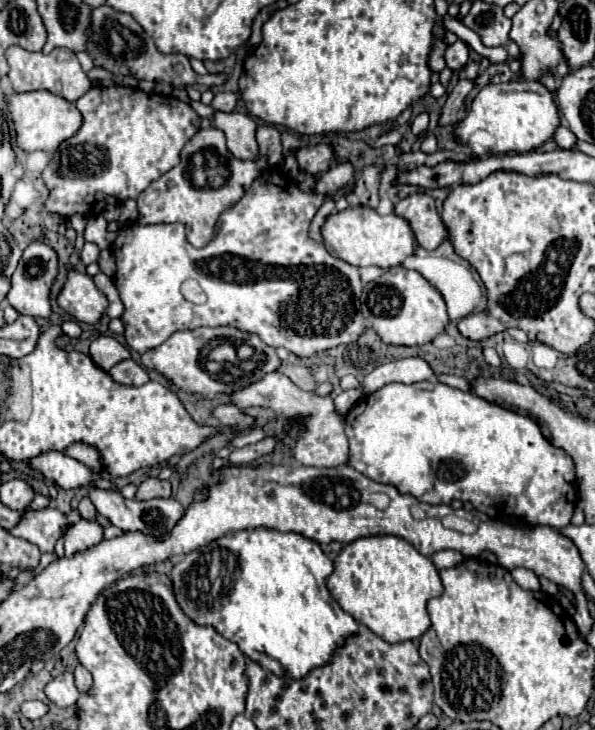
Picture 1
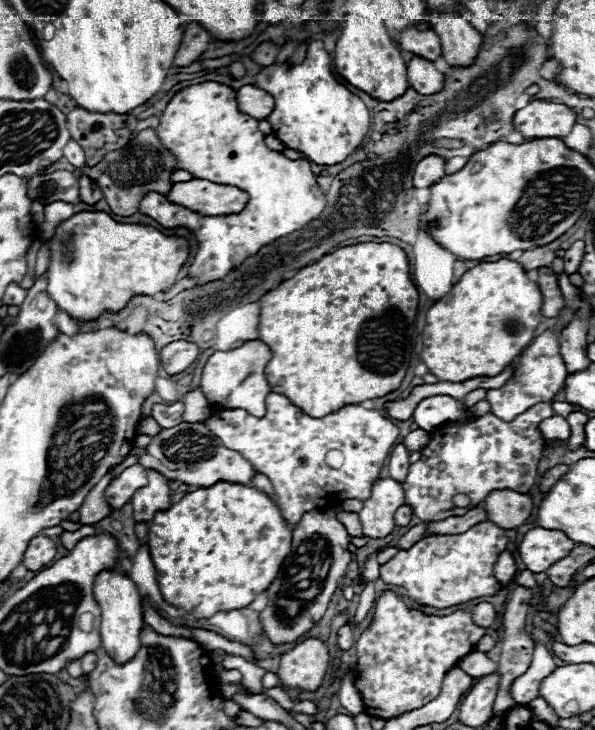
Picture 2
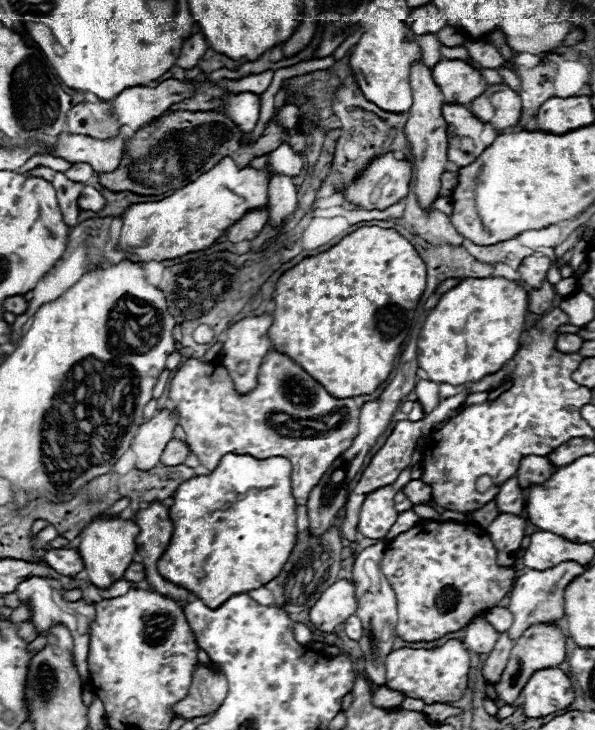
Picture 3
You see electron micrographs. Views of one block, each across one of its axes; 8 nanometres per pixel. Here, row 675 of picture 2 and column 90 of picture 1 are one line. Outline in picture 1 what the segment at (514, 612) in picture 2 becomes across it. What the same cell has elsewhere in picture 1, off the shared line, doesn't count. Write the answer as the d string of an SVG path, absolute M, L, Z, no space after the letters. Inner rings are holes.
M82 498L80 500L80 504L78 504L78 512L80 512L80 516L84 518L84 520L96 520L96 508L94 508L94 504L90 502L90 498Z

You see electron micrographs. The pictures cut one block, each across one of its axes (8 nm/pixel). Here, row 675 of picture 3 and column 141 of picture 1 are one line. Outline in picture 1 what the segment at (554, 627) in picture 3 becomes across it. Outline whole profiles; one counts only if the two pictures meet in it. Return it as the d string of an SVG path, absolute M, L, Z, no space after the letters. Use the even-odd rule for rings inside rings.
M90 488L90 500L96 506L98 514L108 518L122 532L152 534L152 538L164 538L164 534L168 534L168 530L172 530L172 526L176 526L176 522L184 516L182 504L174 498L166 498L166 500L164 498L154 498L154 500L138 502L138 500L126 500L120 492L114 492L114 490Z

